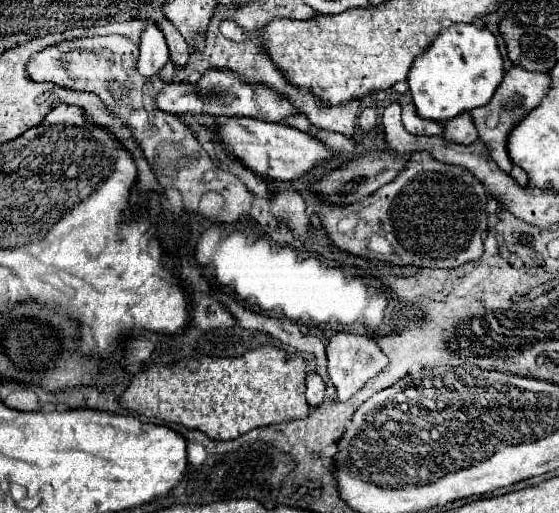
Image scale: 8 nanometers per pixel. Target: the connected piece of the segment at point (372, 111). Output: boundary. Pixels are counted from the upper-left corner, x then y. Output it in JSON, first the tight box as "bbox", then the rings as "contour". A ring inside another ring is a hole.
{"bbox":[360,108,378,132],"contour":[[[366,108],[362,112],[362,116],[360,116],[360,128],[364,132],[370,132],[376,126],[378,126],[378,112],[376,112],[376,108]]]}

